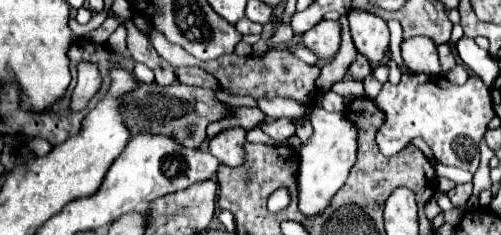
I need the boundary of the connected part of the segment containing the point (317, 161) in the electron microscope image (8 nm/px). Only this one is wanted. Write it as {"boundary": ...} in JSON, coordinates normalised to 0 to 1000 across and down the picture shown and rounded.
{"boundary":[[[625,460],[617,511],[629,562],[617,604],[601,621],[601,706],[593,740],[593,868],[609,928],[637,919],[657,877],[657,851],[665,851],[665,834],[685,800],[713,655],[713,553],[689,502],[685,477],[653,477],[645,460]]]}

